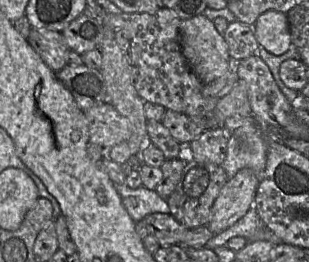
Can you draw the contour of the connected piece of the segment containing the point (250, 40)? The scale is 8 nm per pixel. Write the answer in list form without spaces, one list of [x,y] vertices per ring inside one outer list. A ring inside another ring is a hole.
[[[233,21],[228,24],[223,37],[228,45],[229,55],[234,60],[242,60],[258,54],[260,46],[251,26]]]

